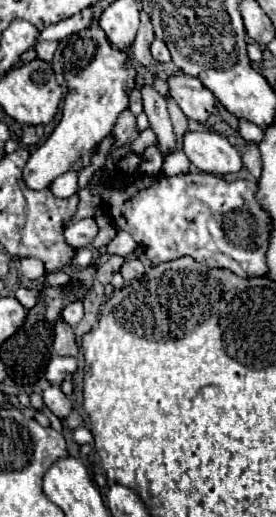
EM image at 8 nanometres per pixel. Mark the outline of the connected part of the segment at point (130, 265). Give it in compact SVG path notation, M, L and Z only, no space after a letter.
M134 258L134 260L126 260L124 262L124 266L120 268L120 274L124 276L124 280L134 280L134 278L140 278L142 274L144 274L144 264L138 260L138 258Z

